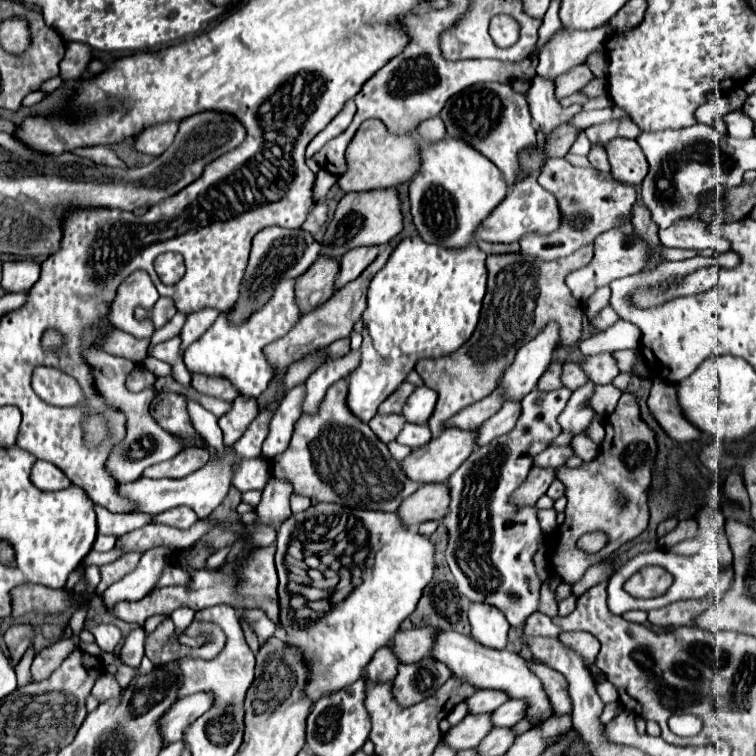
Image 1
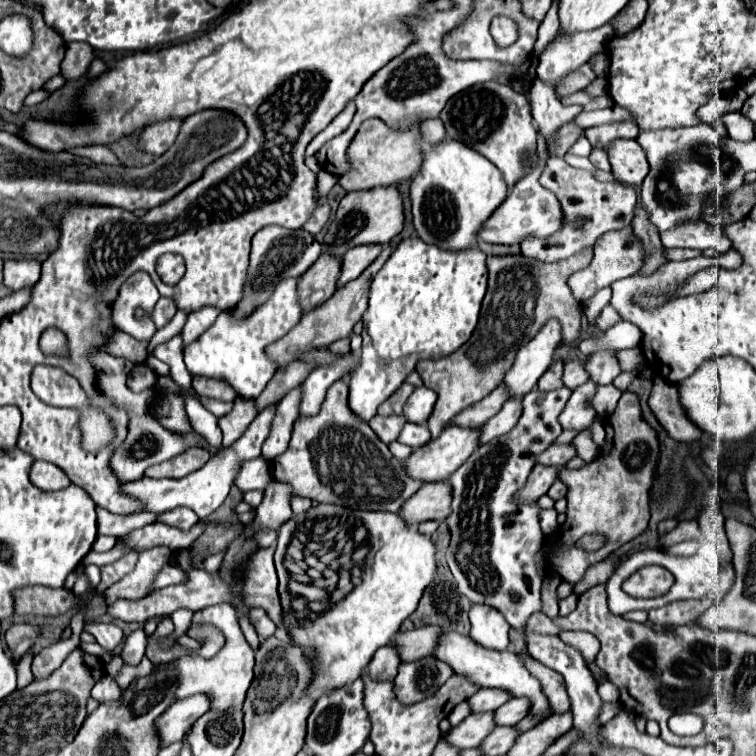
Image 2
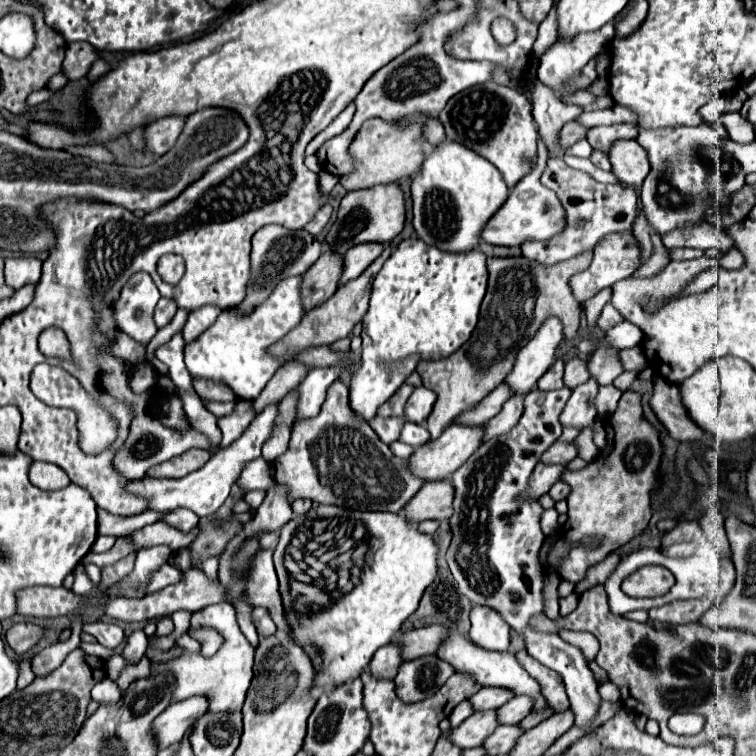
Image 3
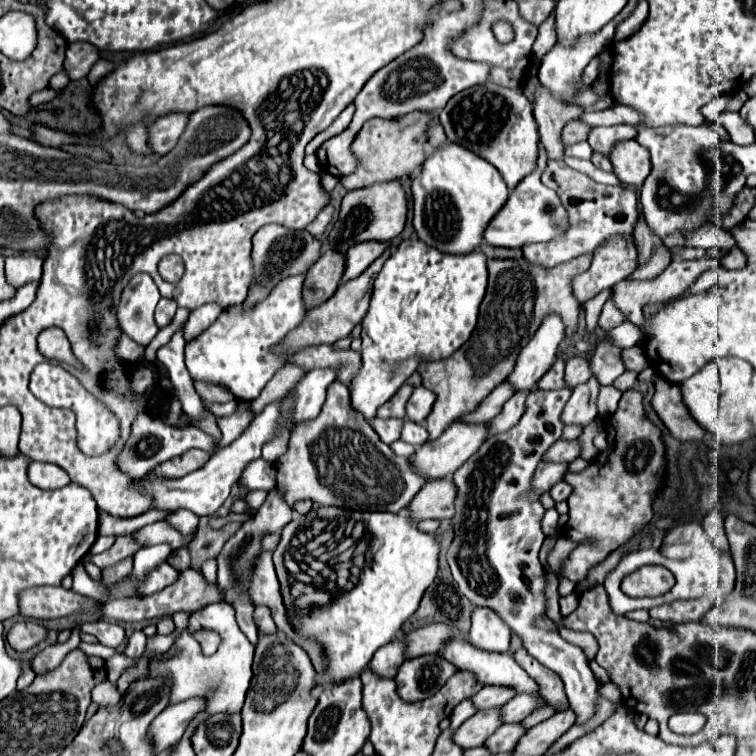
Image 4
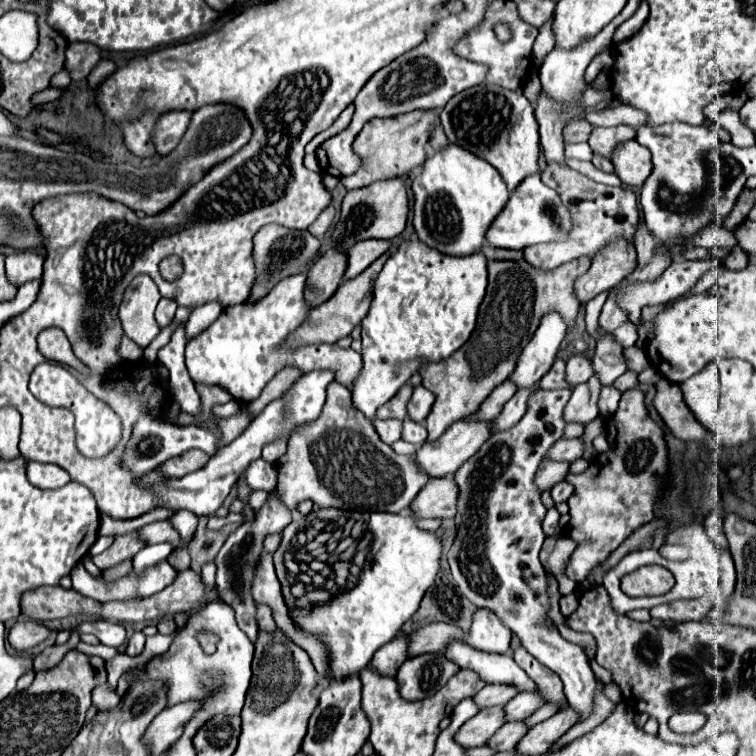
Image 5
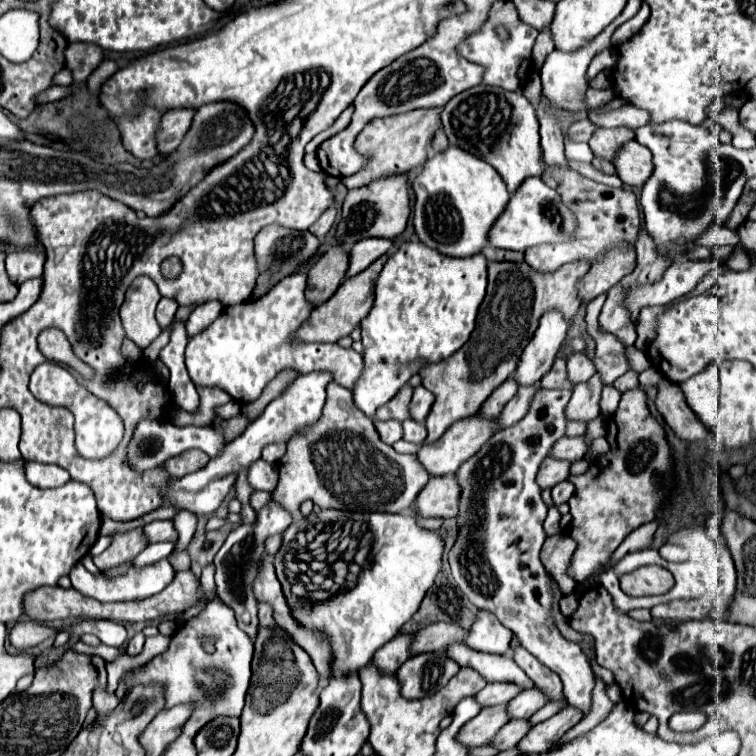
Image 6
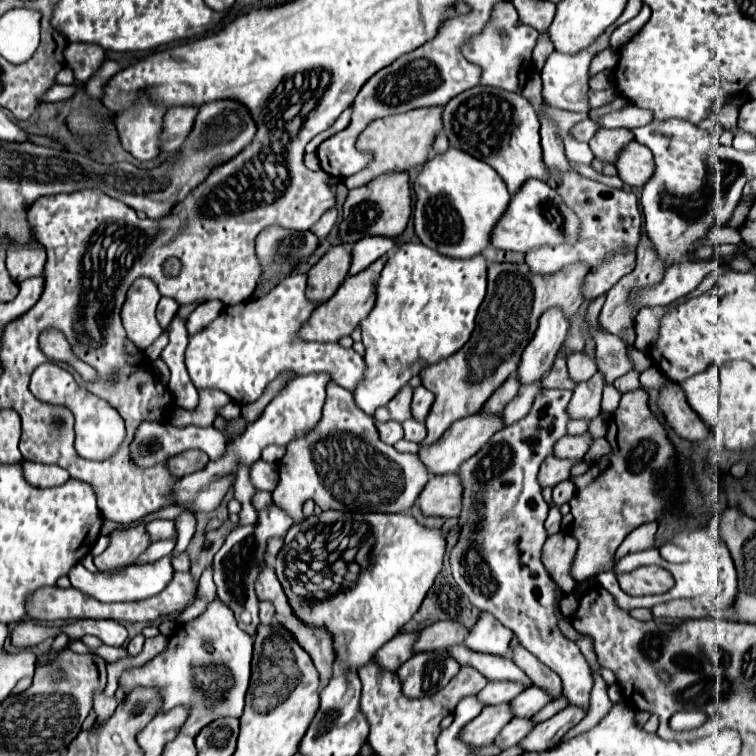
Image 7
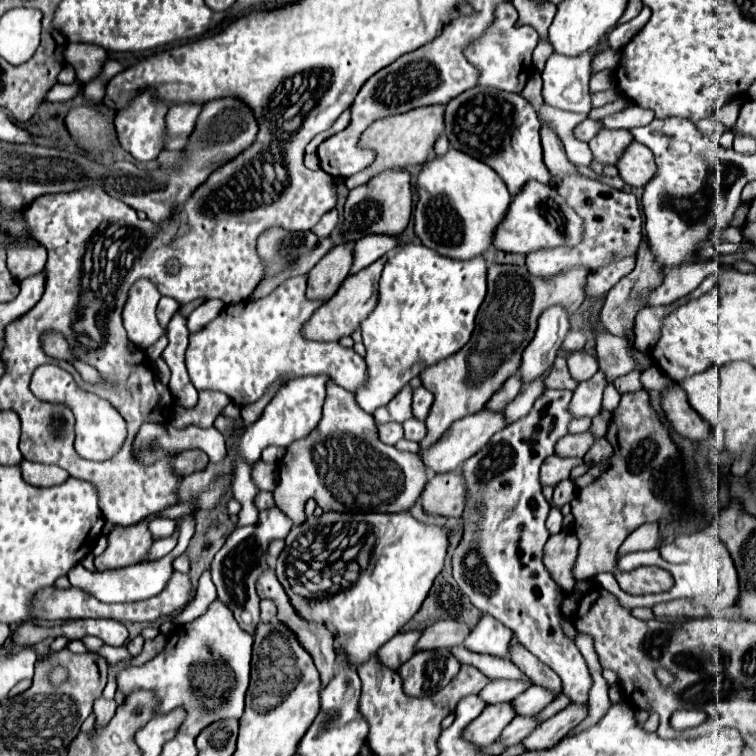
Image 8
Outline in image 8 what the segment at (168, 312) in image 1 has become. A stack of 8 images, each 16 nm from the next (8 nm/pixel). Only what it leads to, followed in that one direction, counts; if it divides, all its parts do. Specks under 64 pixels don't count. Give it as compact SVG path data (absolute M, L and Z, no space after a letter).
M162 298L162 300L158 302L158 312L156 312L156 316L158 316L162 328L168 326L170 318L174 316L174 312L176 312L178 308L180 308L180 304L178 304L176 300L172 300L172 298Z

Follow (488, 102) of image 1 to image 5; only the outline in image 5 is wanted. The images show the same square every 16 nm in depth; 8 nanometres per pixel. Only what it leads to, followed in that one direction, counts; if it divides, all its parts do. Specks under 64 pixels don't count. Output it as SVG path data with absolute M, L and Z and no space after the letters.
M496 84L472 86L450 98L440 112L440 124L452 144L490 162L504 178L508 190L516 188L520 180L538 170L540 136L534 120L534 106L526 100L522 90L506 90Z

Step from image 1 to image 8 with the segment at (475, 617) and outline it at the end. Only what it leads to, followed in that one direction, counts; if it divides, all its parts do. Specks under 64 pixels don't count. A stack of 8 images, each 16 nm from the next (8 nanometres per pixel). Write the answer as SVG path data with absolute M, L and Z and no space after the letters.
M482 614L478 624L470 630L468 638L464 640L464 646L472 652L506 658L510 650L510 640L512 640L510 628L500 624L494 616Z

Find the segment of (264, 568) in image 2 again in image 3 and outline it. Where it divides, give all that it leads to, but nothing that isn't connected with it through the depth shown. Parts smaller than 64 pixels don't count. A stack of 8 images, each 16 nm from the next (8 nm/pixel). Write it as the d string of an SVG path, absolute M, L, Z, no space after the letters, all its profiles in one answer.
M260 550L254 556L254 560L250 564L250 572L248 572L246 596L248 596L248 604L252 604L254 608L262 606L268 610L268 614L274 620L274 624L278 626L278 630L284 630L290 634L288 624L284 620L284 608L280 604L278 578L276 578L272 554L274 554L274 550Z

